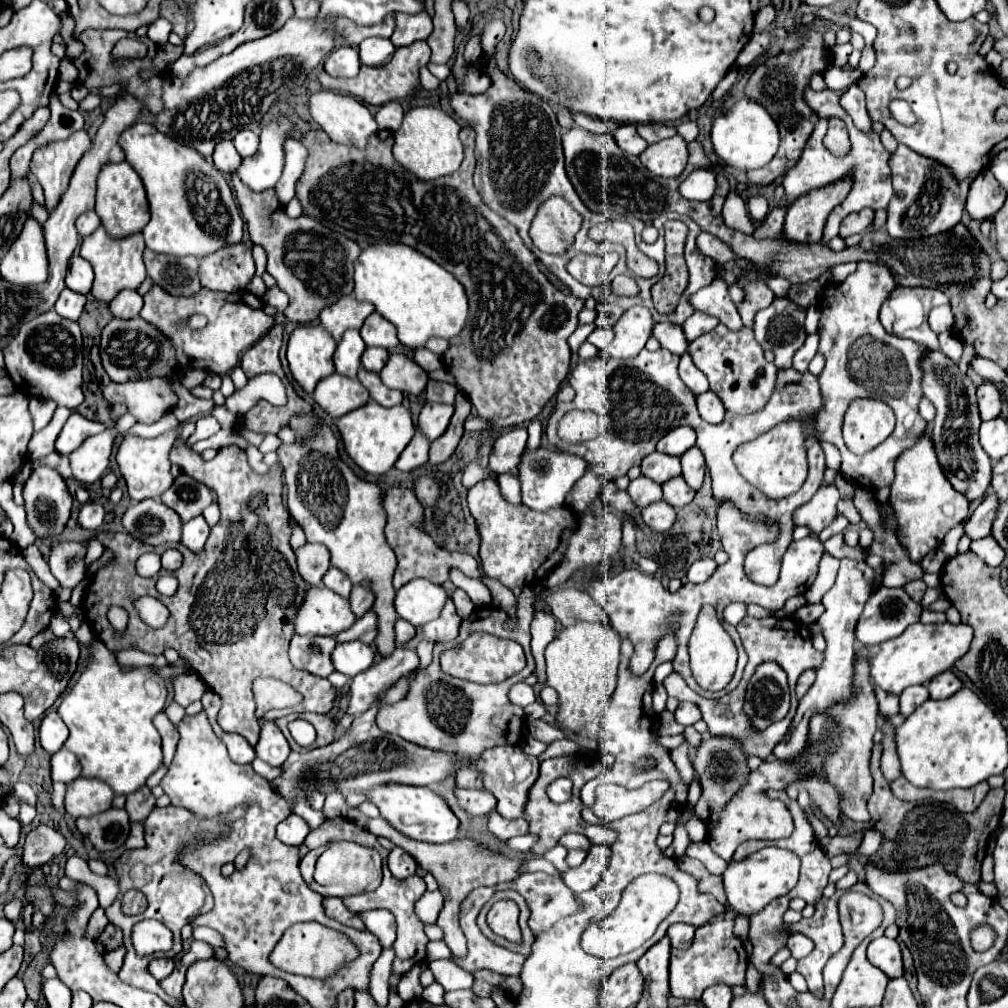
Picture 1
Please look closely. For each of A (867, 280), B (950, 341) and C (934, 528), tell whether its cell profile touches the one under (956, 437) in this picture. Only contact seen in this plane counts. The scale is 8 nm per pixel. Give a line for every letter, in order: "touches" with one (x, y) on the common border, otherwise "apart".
A: touches (923, 372)
B: touches (948, 357)
C: touches (943, 471)

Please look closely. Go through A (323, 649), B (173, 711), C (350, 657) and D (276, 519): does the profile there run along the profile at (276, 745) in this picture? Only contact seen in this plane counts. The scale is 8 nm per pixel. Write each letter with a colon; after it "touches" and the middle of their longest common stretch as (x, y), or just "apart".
A: apart
B: apart
C: apart
D: touches (280, 731)

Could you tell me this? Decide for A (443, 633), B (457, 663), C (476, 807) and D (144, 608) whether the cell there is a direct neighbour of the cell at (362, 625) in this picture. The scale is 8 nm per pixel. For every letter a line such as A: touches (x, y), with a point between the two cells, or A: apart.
A: apart
B: apart
C: apart
D: apart

